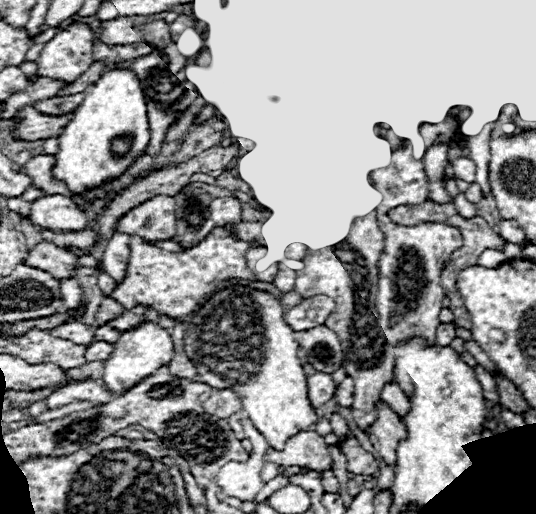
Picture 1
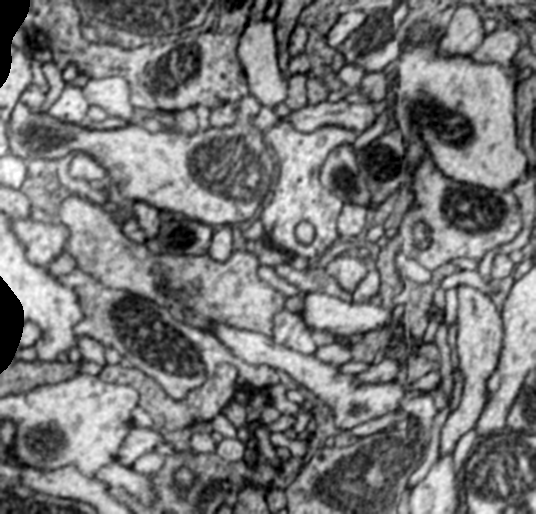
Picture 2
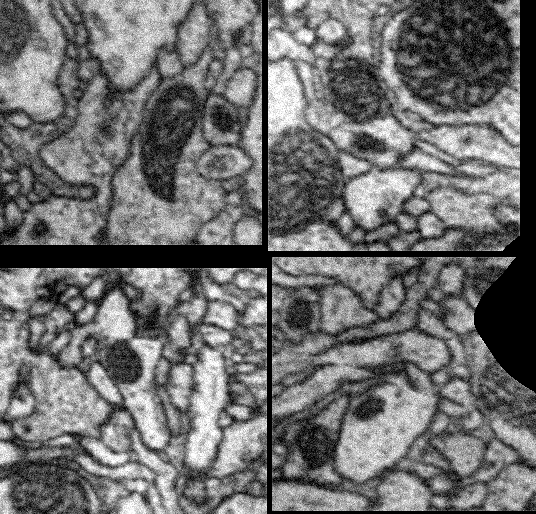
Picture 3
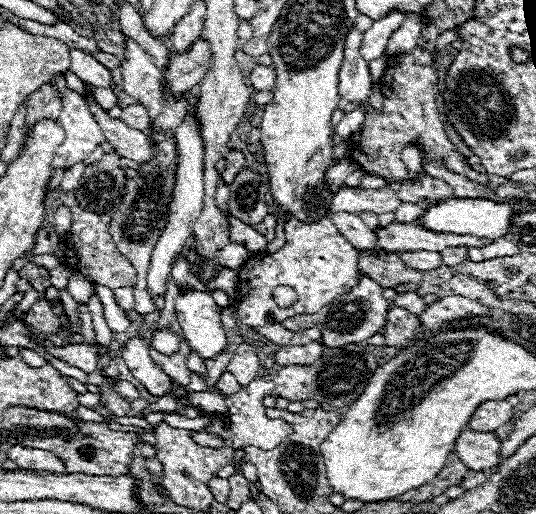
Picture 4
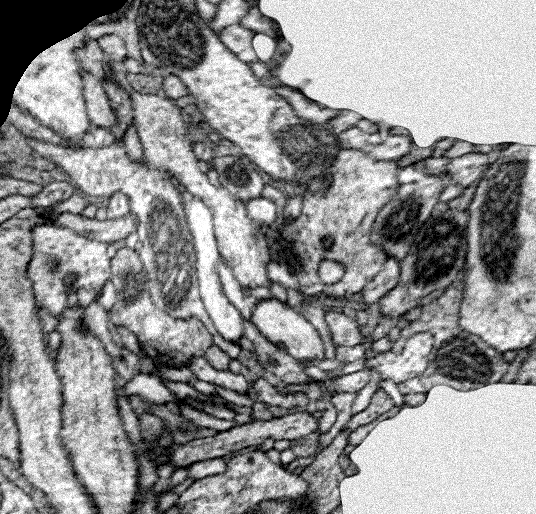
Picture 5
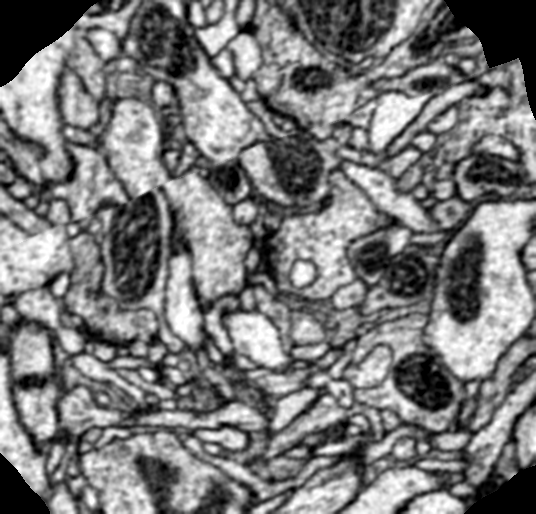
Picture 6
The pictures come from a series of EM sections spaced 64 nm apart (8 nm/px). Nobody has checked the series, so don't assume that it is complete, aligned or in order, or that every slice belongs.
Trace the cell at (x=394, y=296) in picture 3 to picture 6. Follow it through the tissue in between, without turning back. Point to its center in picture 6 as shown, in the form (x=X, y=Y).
(x=373, y=181)

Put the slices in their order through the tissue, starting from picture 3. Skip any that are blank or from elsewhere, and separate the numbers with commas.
3, 1, 2, 6, 5, 4

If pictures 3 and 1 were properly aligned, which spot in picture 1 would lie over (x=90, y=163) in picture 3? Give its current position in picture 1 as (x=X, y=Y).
(x=412, y=240)

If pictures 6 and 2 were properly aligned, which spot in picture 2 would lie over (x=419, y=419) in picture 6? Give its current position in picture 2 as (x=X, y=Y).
(x=492, y=239)

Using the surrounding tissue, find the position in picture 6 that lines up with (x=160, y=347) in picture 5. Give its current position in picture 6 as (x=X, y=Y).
(x=108, y=329)

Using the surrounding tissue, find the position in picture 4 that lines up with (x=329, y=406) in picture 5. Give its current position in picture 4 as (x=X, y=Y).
(x=174, y=404)

